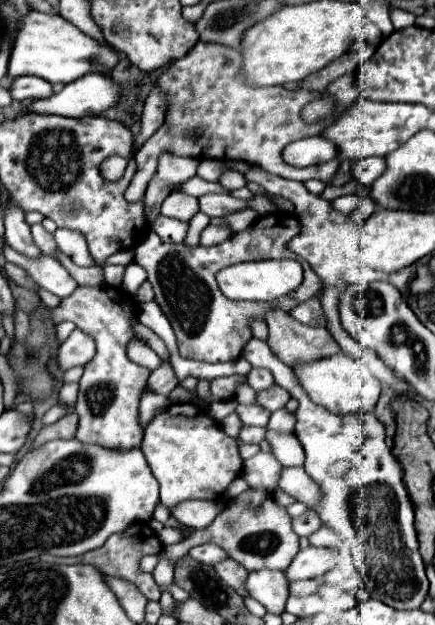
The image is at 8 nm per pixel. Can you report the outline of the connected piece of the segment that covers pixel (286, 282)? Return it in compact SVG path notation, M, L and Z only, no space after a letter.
M287 259L287 263L279 261L253 261L253 263L237 263L225 267L217 273L219 289L225 297L235 301L259 301L259 303L277 303L287 293L295 291L303 281L303 269L297 261Z

